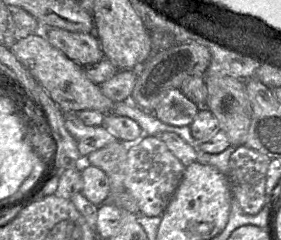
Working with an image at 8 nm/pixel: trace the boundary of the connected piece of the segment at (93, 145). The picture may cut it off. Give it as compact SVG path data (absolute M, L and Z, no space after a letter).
M64 112L64 120L82 156L87 157L91 152L117 140L103 125L99 127L85 125L77 112Z

